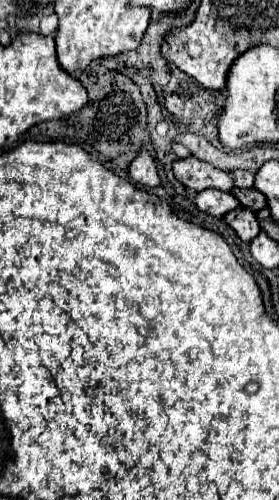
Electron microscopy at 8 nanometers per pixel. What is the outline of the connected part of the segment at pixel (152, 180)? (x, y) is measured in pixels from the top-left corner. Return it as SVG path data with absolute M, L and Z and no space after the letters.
M141 150L139 152L139 156L131 162L131 166L129 166L129 176L135 180L135 182L139 182L139 184L143 184L143 186L149 186L149 188L153 188L153 186L159 186L159 174L157 174L157 166L155 166L155 160L151 158L151 154L147 152L147 150Z

